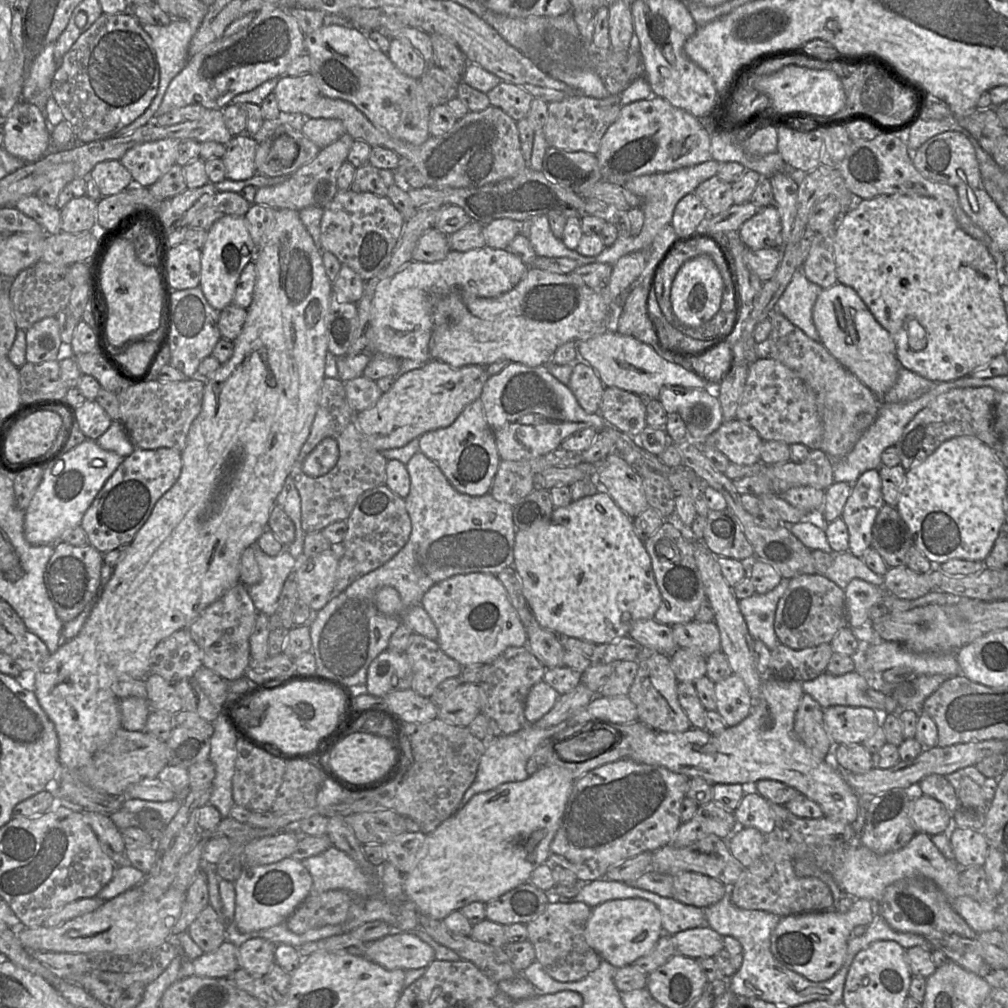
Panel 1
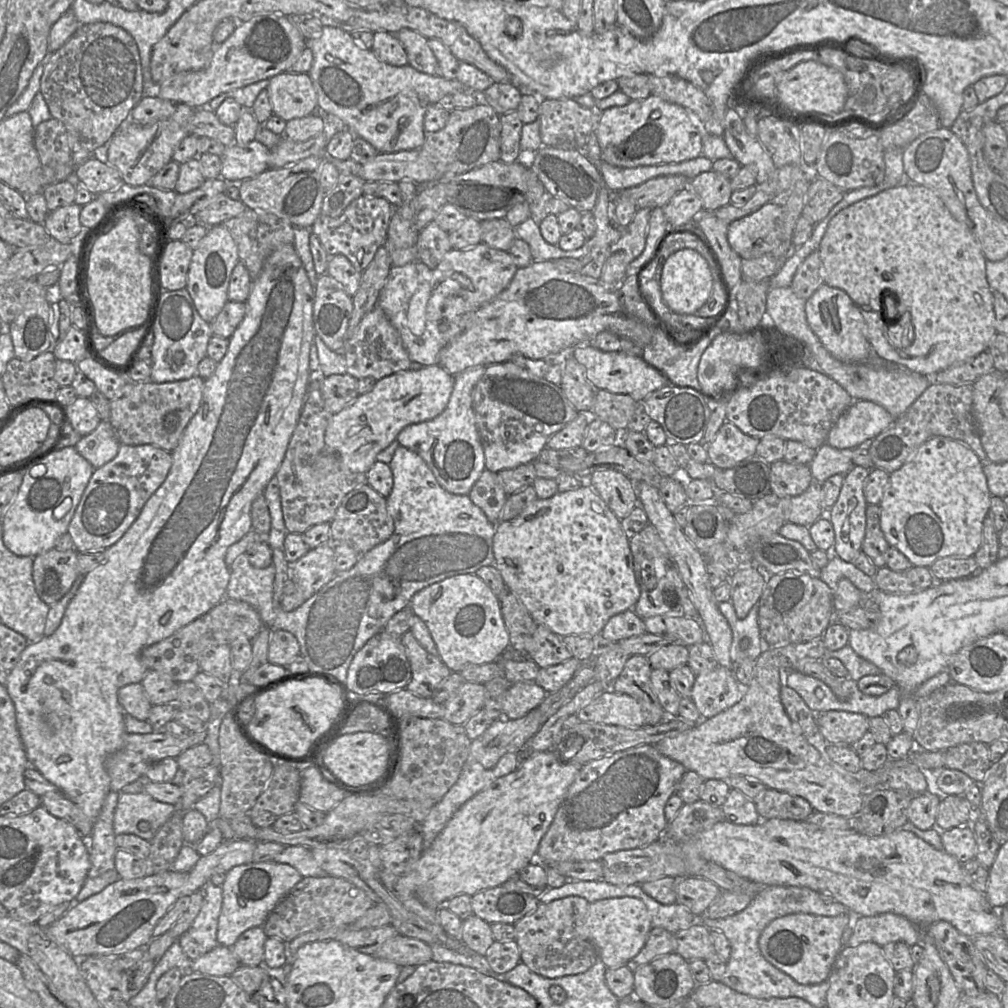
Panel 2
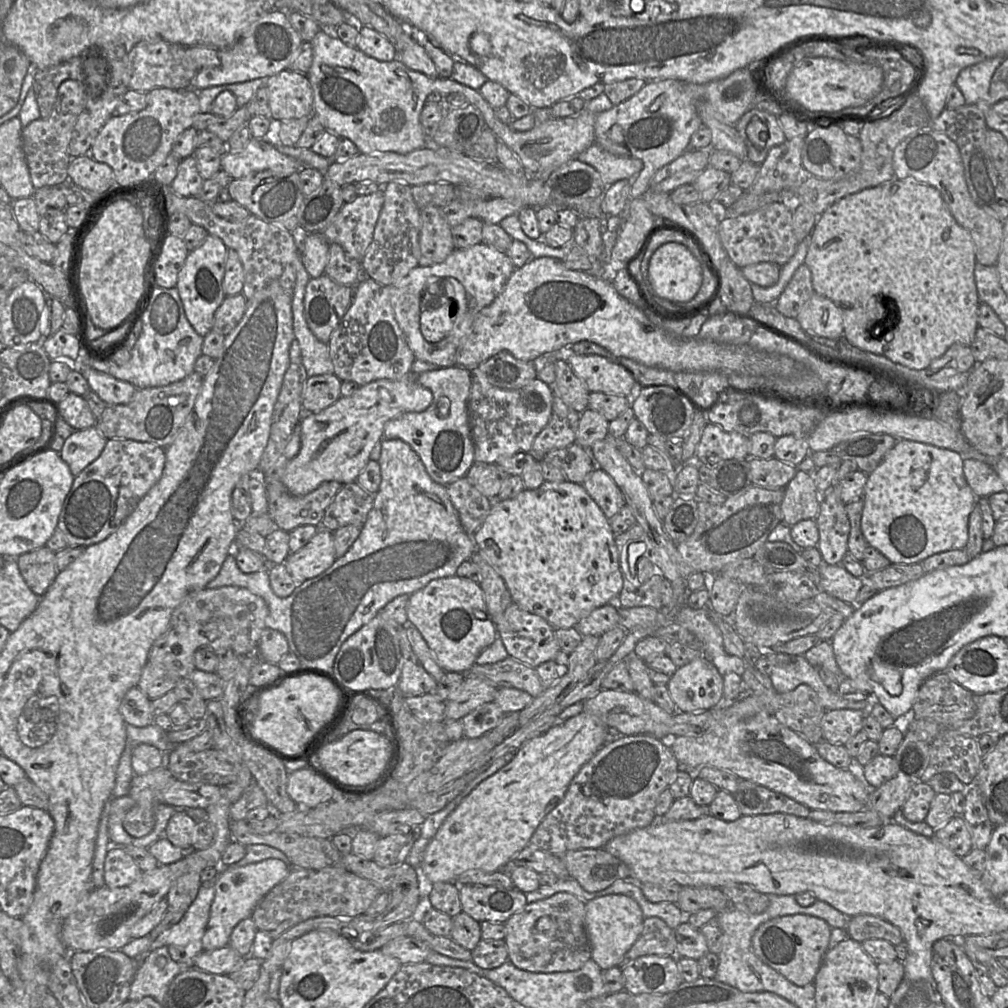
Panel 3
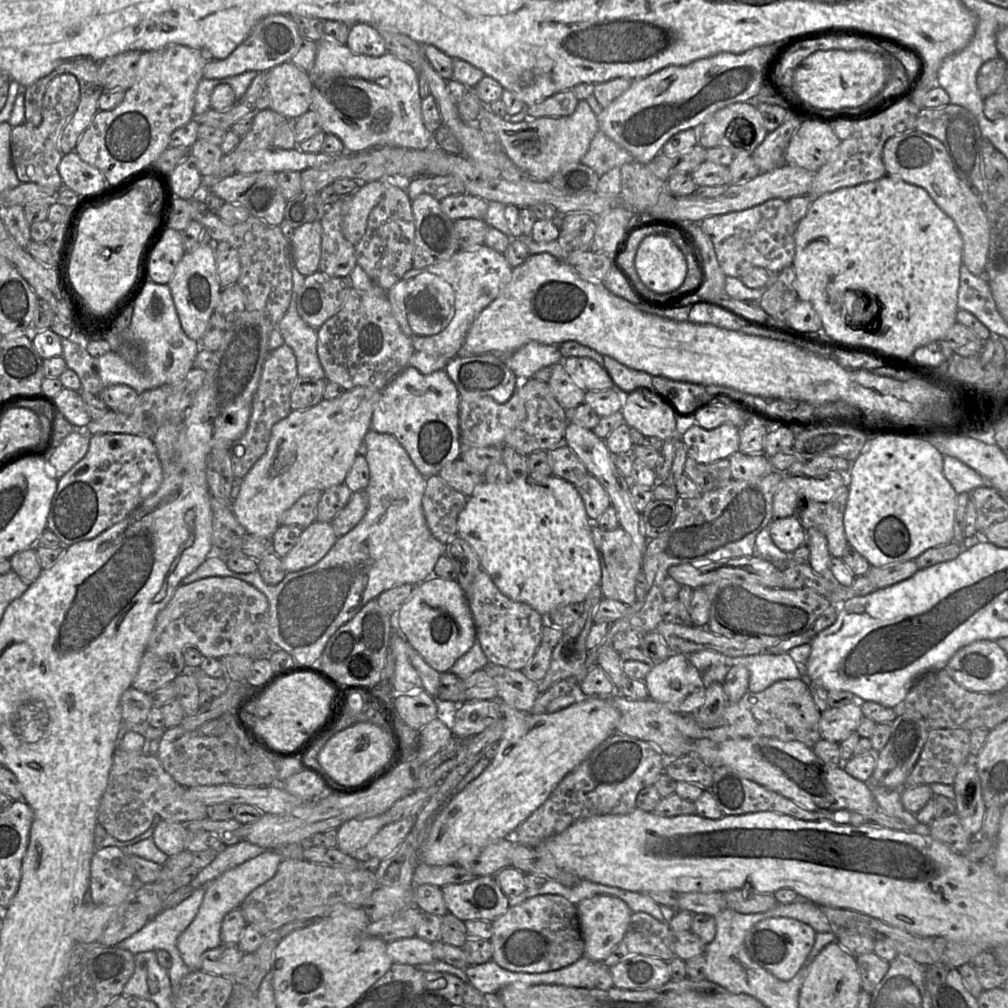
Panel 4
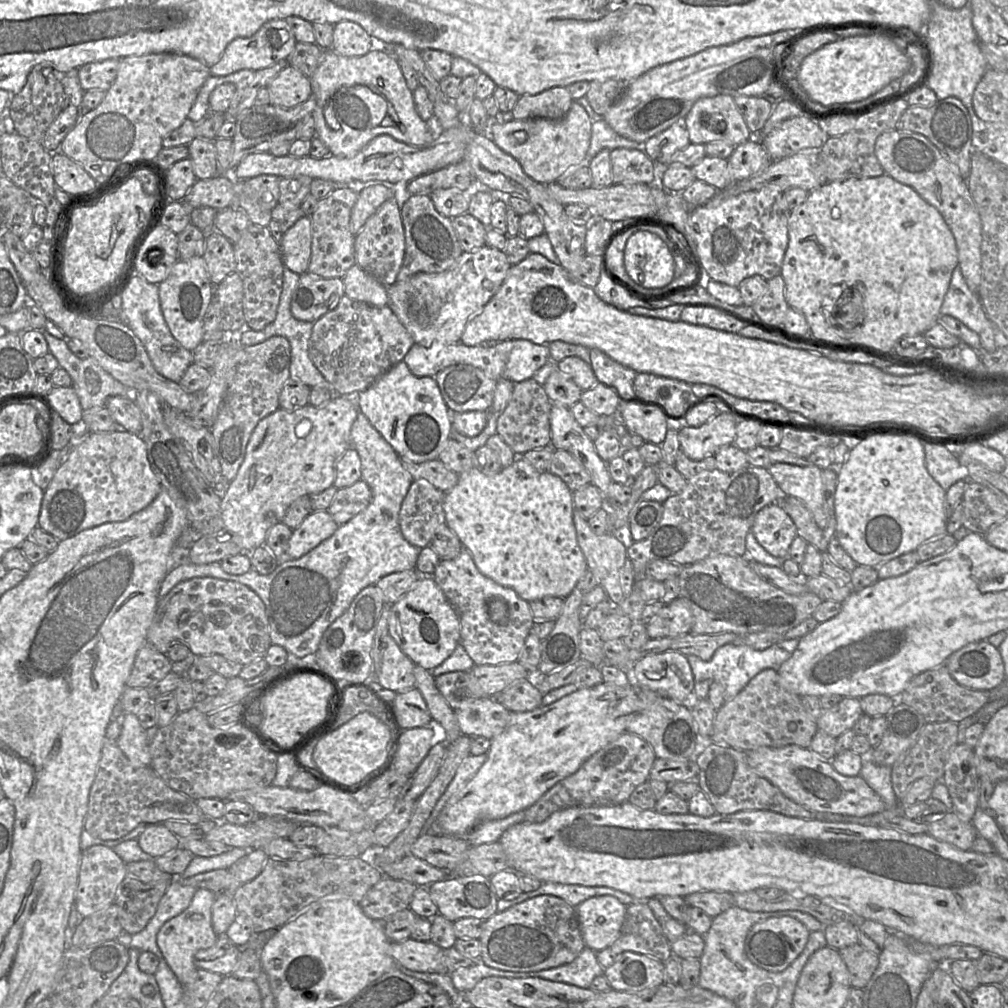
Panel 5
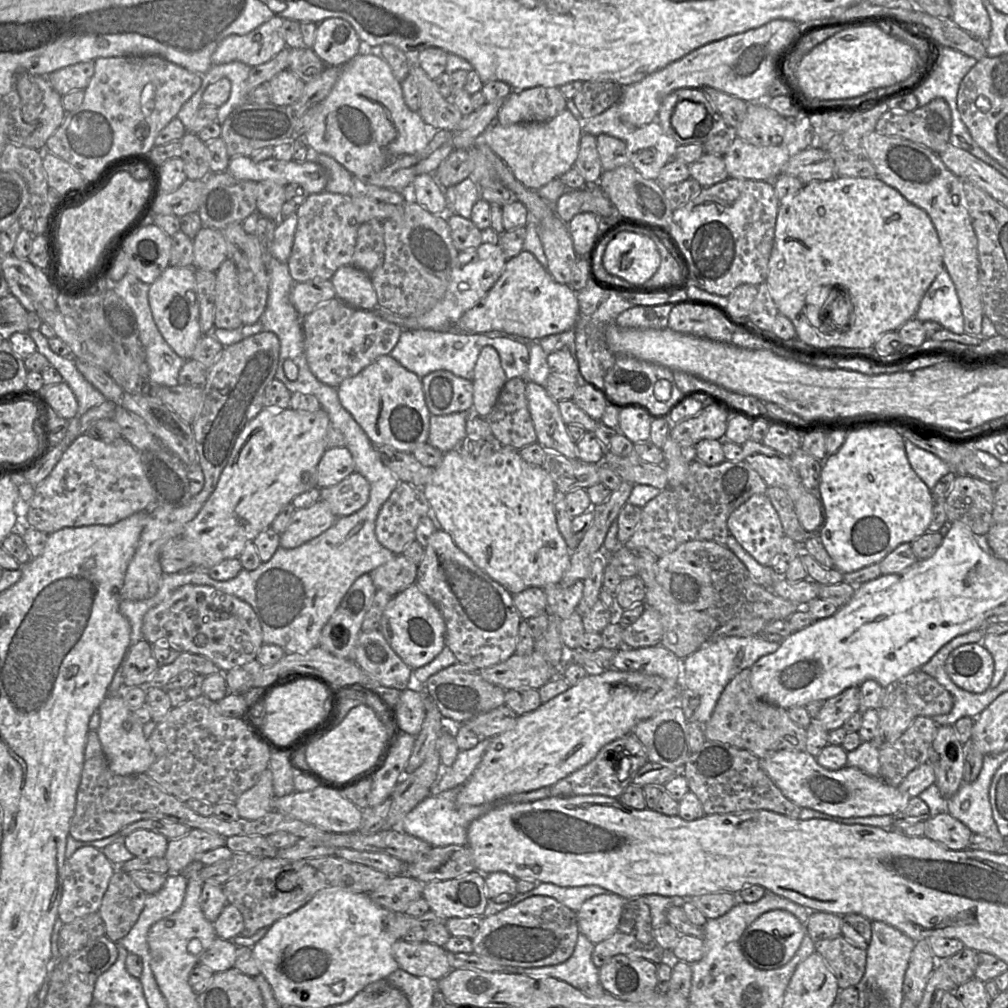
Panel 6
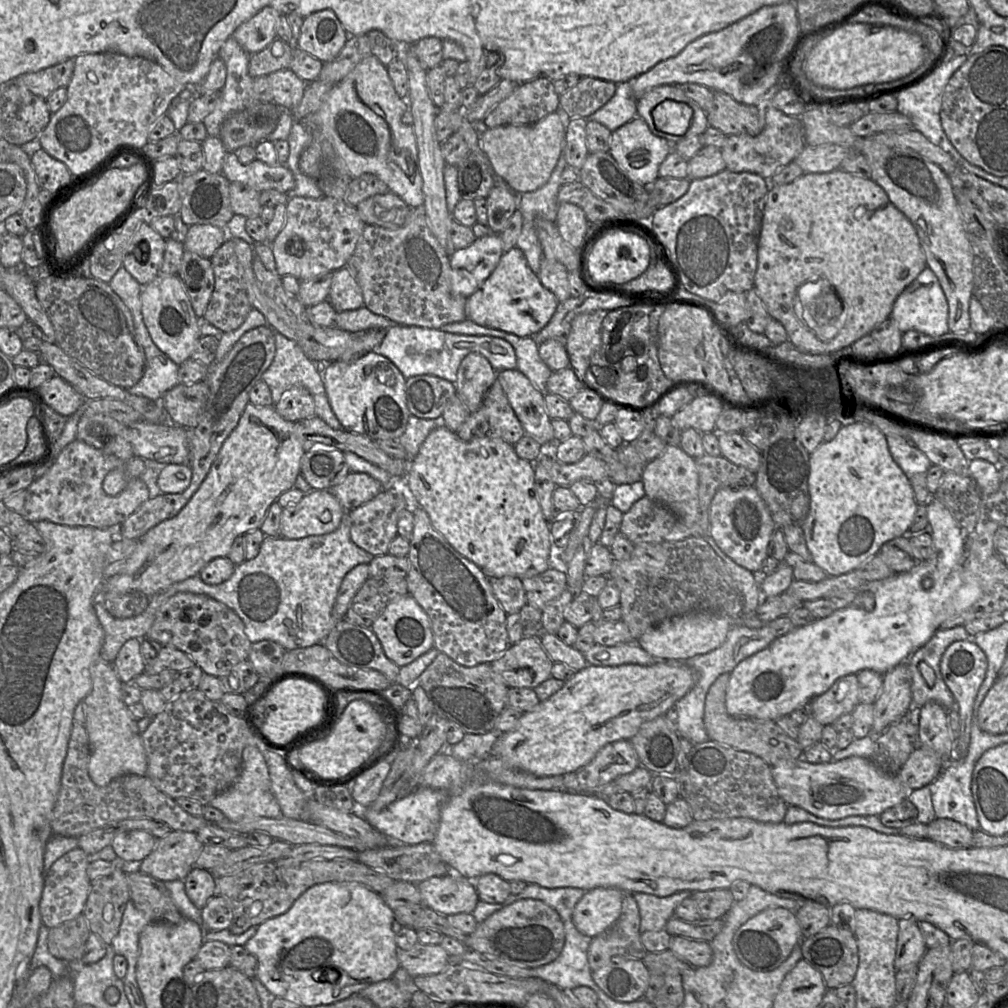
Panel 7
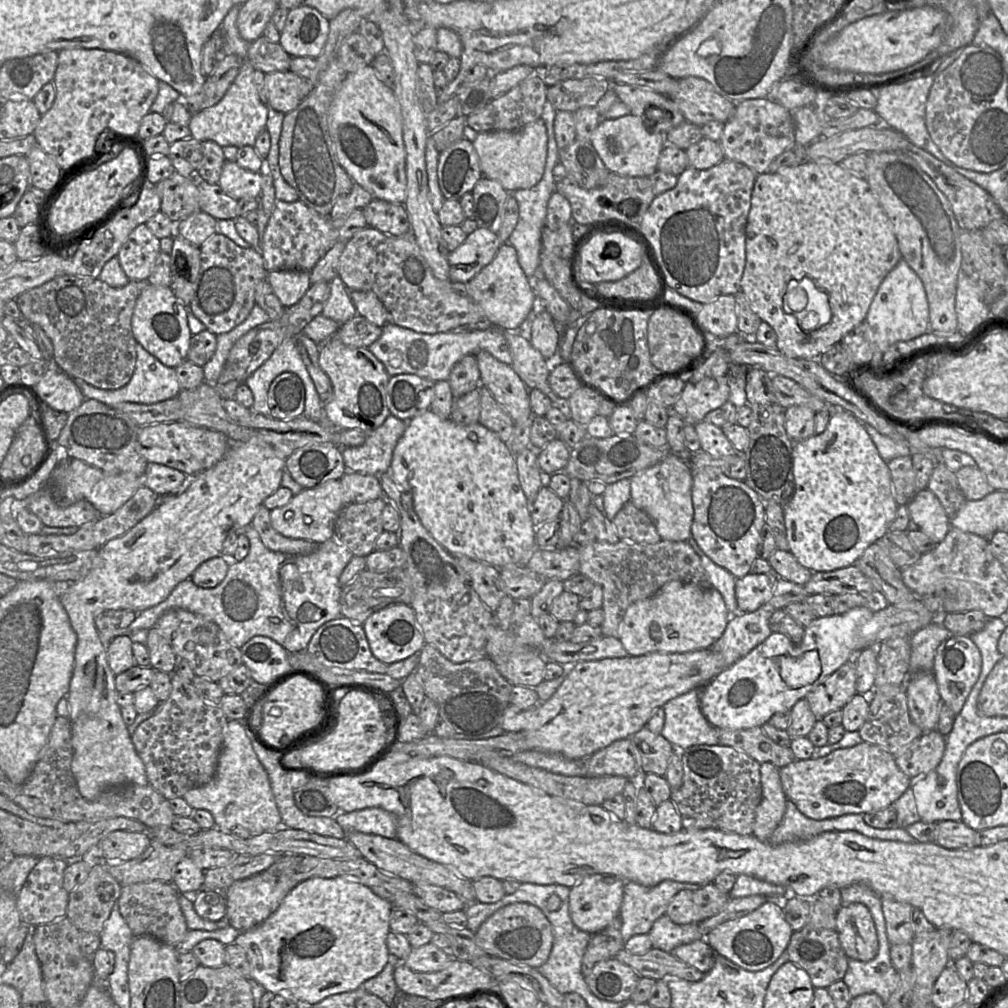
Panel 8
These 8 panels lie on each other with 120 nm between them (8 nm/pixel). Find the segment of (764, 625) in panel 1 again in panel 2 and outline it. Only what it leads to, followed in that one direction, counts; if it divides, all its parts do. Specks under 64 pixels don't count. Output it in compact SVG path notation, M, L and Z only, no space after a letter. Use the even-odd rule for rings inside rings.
M730 601L718 604L727 619L733 634L731 659L749 658L756 660L763 652L772 649L764 642L758 624L758 604L756 603L744 618L738 618Z

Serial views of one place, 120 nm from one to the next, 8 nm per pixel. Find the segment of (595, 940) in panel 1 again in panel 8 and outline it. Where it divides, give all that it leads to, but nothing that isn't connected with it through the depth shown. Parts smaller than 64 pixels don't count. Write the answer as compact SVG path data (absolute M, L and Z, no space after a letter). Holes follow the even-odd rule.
M595 874L570 888L569 913L573 924L590 935L605 929L619 915L625 881Z

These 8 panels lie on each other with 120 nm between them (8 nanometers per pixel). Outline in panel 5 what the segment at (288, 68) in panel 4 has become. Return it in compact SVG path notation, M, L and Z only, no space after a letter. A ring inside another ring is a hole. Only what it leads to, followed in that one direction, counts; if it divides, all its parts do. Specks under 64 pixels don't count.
M288 64L268 85L271 103L292 108L312 96L311 79Z

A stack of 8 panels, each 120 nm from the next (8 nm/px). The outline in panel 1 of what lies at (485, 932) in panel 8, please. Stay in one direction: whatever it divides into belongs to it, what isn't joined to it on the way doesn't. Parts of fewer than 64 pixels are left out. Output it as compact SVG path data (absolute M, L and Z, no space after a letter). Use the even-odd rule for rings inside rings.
M550 901L541 915L526 924L528 941L534 947L536 961L553 979L559 982L578 981L599 967L602 959L588 945L584 937L586 923L592 909L583 902Z

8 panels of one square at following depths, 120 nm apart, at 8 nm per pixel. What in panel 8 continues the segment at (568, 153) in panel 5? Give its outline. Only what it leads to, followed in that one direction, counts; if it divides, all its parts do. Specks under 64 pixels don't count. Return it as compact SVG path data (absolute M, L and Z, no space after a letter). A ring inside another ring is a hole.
M538 119L516 131L490 131L477 134L472 143L483 176L498 181L506 191L529 189L543 177L548 148L545 123Z

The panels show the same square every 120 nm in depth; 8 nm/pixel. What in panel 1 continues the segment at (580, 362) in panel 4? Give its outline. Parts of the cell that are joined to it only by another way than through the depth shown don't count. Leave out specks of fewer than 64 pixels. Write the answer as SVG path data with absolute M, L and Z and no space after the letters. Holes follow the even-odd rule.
M607 331L578 342L577 354L597 372L605 387L617 387L644 399L657 399L660 390L665 386L700 388L706 391L713 391L717 386L711 385L695 372L663 358L651 346L618 332Z

